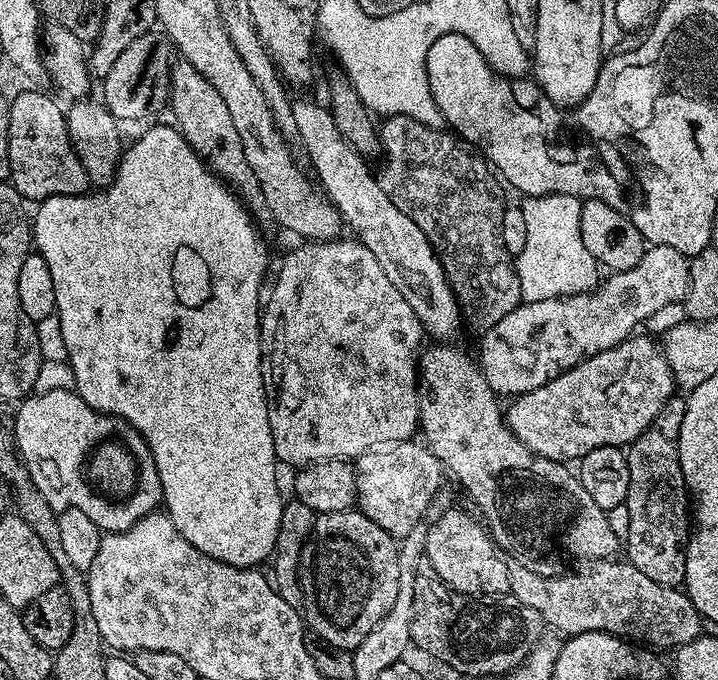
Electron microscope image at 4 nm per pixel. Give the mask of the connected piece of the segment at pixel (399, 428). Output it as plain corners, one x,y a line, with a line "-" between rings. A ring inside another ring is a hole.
337,238
323,242
304,242
297,252
288,252
280,269
276,272
276,281
272,284
272,293
267,293
266,303
260,318
260,367
264,370
264,383
268,397
268,417
270,434
274,442
277,461
281,465
296,464
307,466
319,460
342,460
363,456
365,452
377,446
391,446
408,442
417,435
420,423
420,400
418,397
418,357
426,340
426,333
415,316
410,303
395,289
394,283
386,276
379,265
378,258
355,238
-
285,348
296,360
276,360
276,352

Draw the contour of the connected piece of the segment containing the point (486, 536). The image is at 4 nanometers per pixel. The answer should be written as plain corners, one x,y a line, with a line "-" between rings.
468,512
442,513
432,525
427,525
423,555
453,593
473,598
503,597
508,592
509,561
492,541
492,533
473,516

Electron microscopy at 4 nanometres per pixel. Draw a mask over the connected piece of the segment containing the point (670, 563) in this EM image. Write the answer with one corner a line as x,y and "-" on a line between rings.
673,394
654,414
654,422
638,434
638,438
627,445
626,455
628,469
630,470
630,490
623,502
623,507
628,508
628,540
626,536
626,548
628,544
627,563
633,564
646,578
651,581
675,588
683,585
686,574
686,549
690,535
690,497
688,488
684,485
684,475
680,465
680,431
682,430
682,418
686,418
687,399
683,395

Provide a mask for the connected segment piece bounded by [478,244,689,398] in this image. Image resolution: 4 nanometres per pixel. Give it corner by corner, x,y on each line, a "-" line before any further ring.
661,244
651,245
645,251
638,266
630,266
630,270
612,272
609,280
601,279
590,292
576,295
550,298
549,301
530,301
521,303
513,312
506,314
494,326
490,326
481,336
480,360
478,367
484,373
484,381
488,383
497,397
515,398
523,392
542,386
561,372
574,367
581,360
594,352
601,352
619,344
622,338
633,335
635,324
651,318
655,312
668,308
671,304
679,305
688,293
688,261
678,250

